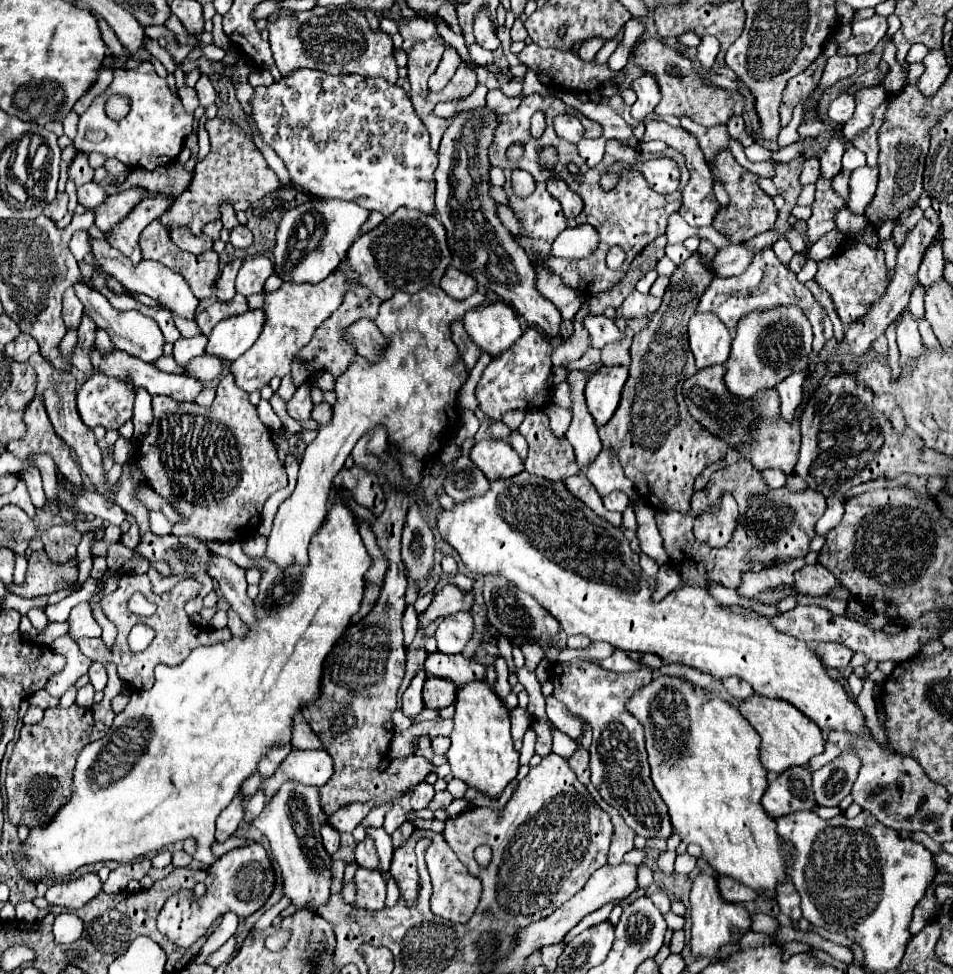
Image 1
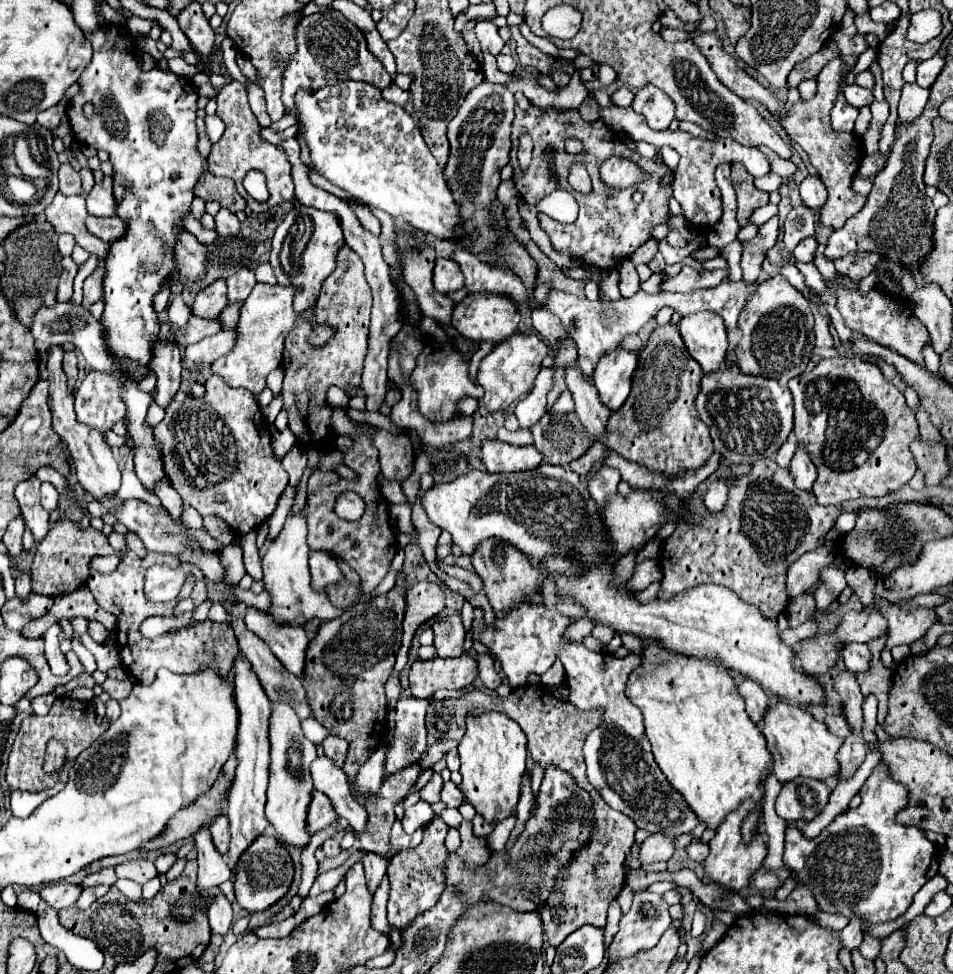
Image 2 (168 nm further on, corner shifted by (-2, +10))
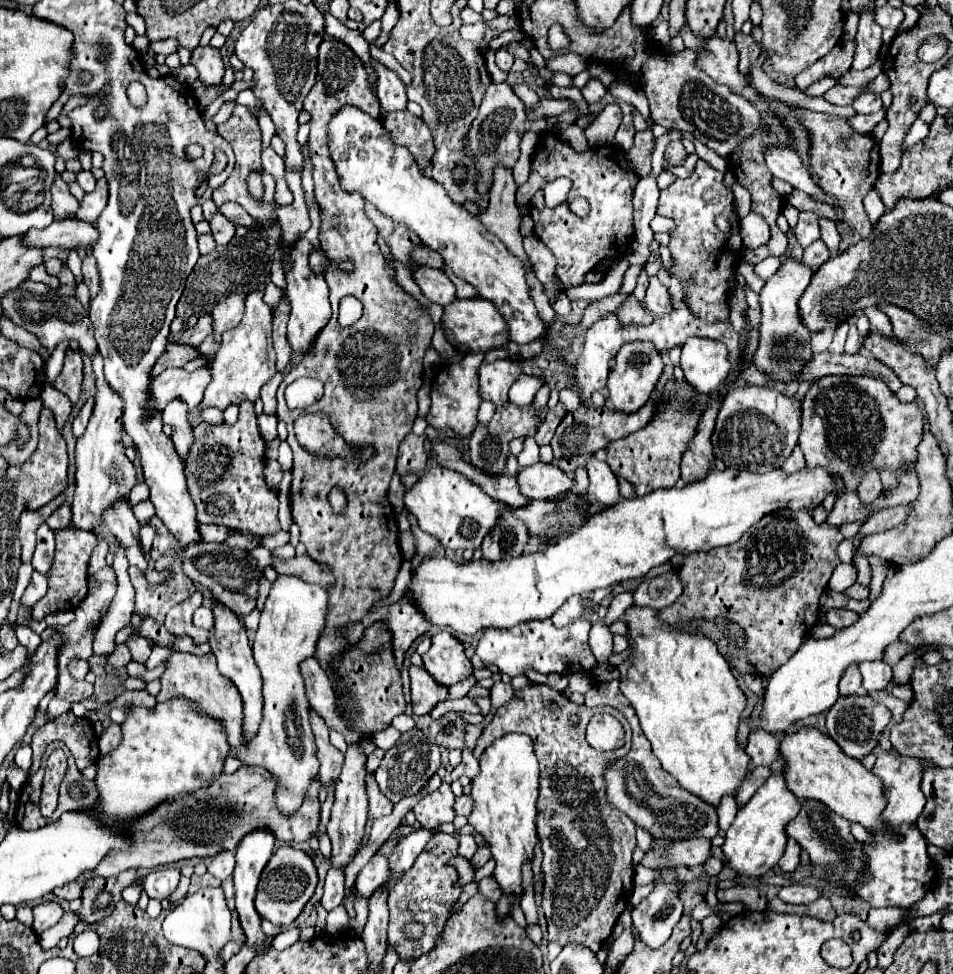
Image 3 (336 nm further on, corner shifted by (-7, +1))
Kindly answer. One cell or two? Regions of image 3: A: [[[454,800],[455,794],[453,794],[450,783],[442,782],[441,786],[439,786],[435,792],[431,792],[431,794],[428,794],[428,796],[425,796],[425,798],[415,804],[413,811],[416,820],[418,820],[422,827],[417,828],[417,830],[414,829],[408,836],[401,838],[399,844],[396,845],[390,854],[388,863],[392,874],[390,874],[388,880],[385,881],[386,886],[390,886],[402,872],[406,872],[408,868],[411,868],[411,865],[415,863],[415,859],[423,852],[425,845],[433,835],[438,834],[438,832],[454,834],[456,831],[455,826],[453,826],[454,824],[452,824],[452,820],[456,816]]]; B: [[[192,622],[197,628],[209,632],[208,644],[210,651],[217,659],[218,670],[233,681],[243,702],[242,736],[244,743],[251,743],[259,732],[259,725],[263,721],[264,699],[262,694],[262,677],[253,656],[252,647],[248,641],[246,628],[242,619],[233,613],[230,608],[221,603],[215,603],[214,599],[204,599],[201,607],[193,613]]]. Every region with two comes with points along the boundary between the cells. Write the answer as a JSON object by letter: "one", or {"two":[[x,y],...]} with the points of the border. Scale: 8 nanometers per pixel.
{"A":{"two":[[451,823],[439,822],[432,828],[422,827]]},"B":{"two":[[215,603],[211,609],[214,617],[214,626],[210,633]]}}

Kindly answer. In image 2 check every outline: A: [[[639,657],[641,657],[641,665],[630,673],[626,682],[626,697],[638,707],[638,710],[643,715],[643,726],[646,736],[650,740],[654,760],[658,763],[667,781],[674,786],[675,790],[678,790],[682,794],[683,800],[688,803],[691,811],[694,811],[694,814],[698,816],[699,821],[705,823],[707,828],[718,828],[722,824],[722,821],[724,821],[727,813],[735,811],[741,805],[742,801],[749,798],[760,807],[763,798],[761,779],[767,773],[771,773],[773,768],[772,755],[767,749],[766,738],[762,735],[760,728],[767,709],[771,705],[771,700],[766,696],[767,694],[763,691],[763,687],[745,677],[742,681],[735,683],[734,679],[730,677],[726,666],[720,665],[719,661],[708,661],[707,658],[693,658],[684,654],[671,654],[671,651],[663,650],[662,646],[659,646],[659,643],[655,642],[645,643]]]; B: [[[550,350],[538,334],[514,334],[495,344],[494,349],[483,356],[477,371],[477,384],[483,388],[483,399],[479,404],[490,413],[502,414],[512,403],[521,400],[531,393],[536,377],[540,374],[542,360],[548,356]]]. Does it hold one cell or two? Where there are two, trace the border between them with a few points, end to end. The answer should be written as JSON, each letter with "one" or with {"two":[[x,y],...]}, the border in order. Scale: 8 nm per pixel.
{"A":{"two":[[737,683],[735,686],[743,698],[745,711],[749,718],[759,727]]},"B":"one"}

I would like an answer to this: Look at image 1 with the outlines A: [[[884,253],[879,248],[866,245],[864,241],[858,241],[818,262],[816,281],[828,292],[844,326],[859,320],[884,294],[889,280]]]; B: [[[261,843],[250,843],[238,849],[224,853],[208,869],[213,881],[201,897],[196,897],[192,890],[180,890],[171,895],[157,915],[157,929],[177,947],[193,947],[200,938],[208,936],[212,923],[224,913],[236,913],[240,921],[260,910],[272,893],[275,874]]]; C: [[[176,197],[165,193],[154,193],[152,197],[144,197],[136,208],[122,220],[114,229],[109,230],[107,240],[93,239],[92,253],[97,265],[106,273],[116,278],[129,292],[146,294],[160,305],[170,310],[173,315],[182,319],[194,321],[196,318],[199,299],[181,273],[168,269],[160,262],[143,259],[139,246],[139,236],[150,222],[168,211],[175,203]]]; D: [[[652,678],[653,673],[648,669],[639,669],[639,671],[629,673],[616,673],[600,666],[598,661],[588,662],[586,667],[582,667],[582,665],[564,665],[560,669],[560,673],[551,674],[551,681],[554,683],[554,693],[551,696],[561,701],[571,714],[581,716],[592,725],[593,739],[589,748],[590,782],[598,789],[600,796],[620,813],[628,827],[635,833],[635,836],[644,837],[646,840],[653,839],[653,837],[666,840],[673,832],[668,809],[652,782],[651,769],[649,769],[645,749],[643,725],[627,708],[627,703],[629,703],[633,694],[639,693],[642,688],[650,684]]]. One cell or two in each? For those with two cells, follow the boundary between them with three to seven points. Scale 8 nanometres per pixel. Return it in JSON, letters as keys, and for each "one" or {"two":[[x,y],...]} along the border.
{"A":"one","B":"one","C":{"two":[[106,241],[117,248],[134,265],[142,258]]},"D":"one"}

